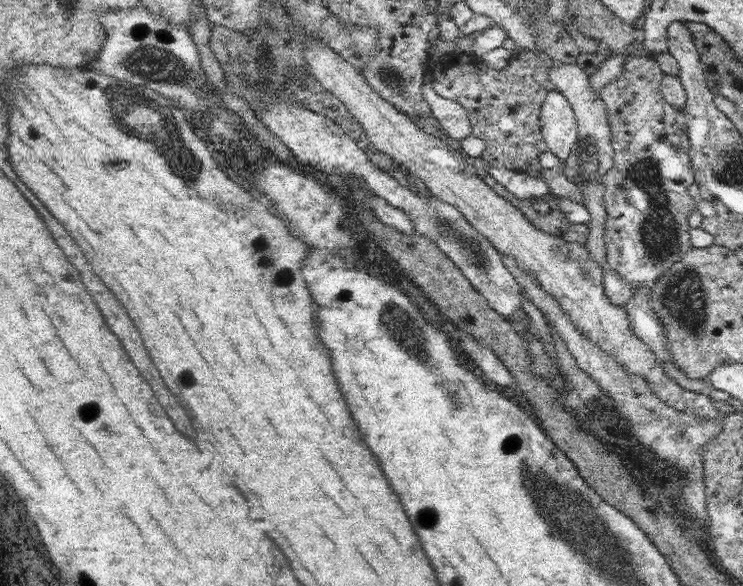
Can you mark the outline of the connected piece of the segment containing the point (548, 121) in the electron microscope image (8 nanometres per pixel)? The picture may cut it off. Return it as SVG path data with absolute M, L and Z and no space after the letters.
M557 91L546 93L541 104L541 137L547 148L553 148L561 162L559 169L568 160L572 146L578 136L578 126L570 101Z

